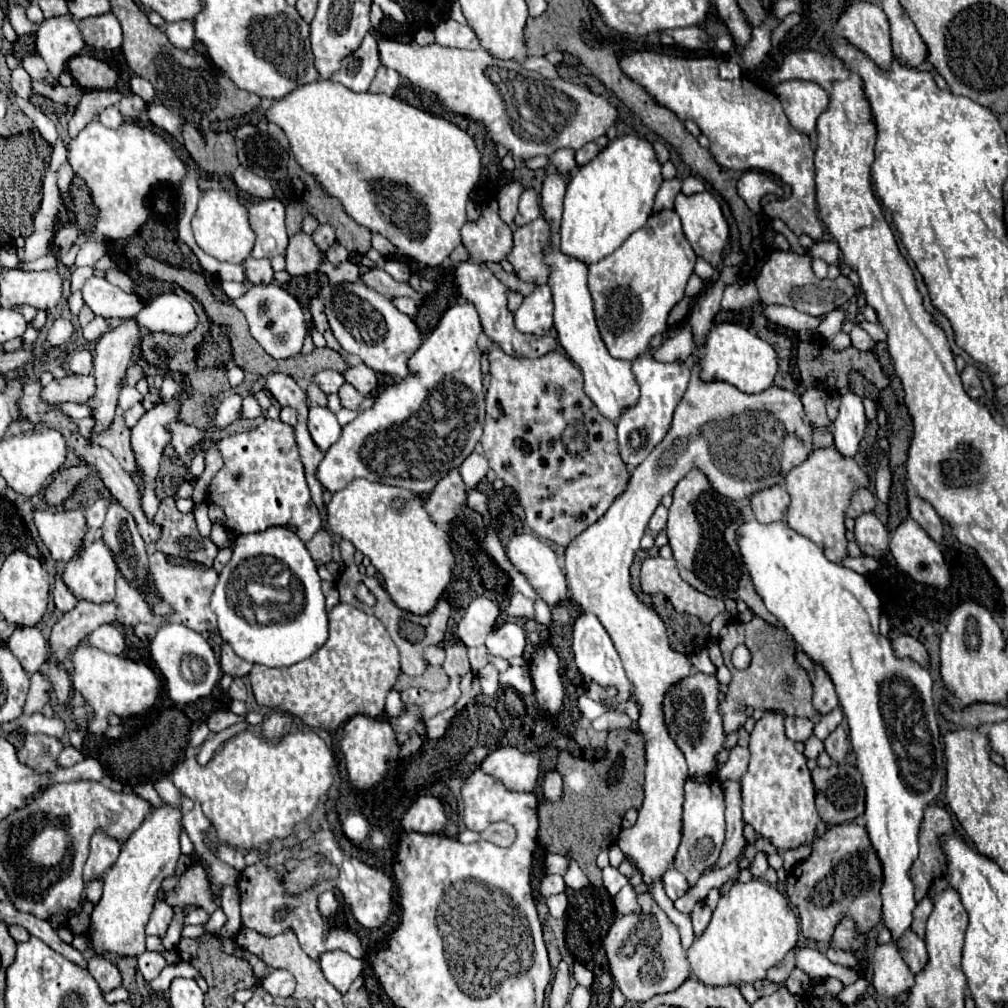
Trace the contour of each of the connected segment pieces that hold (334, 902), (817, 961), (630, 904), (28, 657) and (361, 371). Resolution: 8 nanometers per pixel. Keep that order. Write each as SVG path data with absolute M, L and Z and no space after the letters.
M324 891L324 893L320 895L318 903L320 903L320 913L322 913L324 917L330 917L330 915L336 911L336 907L338 907L338 899L336 899L336 895L334 895L332 891Z
M800 947L798 949L796 965L802 971L806 971L810 975L810 979L816 979L816 977L836 977L846 987L852 985L854 981L858 981L862 977L856 969L850 969L850 967L844 967L844 965L838 965L838 963L832 963L818 949L808 949L808 947Z
M624 885L620 889L620 893L614 897L614 903L616 903L618 913L634 913L634 911L640 911L640 907L636 905L636 891L632 889L632 885Z
M18 627L8 639L10 651L18 657L26 673L36 673L48 657L48 645L36 627Z
M366 365L350 367L348 373L344 373L344 379L352 383L364 397L372 397L372 391L376 389L376 373Z

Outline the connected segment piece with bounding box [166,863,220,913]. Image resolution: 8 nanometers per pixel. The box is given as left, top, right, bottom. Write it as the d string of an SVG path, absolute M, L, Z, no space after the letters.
M200 863L190 865L182 873L176 893L170 895L166 899L166 903L172 905L172 907L176 907L176 905L196 905L196 907L206 909L208 913L220 909L220 897L212 891L206 869Z

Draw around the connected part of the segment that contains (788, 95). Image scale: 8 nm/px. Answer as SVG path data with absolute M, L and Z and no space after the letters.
M782 81L774 89L774 95L782 103L794 129L812 135L818 115L828 105L828 95L816 83L810 81Z

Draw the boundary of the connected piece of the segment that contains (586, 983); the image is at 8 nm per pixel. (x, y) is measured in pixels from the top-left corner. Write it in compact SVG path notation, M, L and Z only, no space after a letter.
M575 961L572 967L572 974L578 985L590 989L590 985L592 985L592 973L590 973L583 964Z

